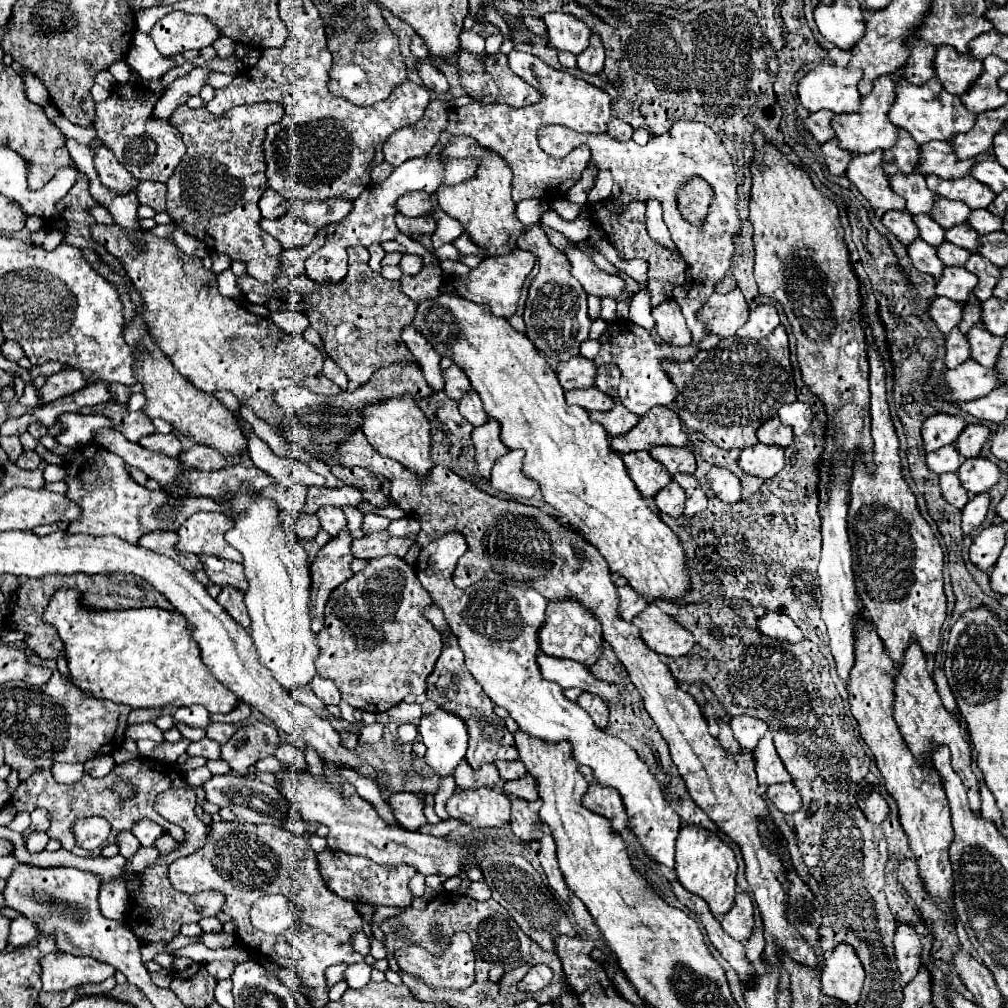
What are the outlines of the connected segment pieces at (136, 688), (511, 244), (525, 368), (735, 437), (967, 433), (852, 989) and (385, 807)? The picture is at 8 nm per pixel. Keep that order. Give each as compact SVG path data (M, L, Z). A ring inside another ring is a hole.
M59 589L43 619L57 627L65 643L67 667L77 687L93 697L123 703L133 709L177 709L203 705L209 713L231 713L239 701L221 685L201 661L201 651L191 637L187 619L167 609L85 611L77 603L77 591Z
M449 137L449 141L441 149L441 157L445 159L477 159L475 177L459 183L459 185L441 185L435 193L437 205L453 219L457 219L467 235L477 241L477 245L485 247L489 255L509 253L517 247L517 235L525 229L525 225L515 217L515 203L511 199L511 167L509 163L477 143L473 137Z
M441 293L435 299L417 303L413 325L441 357L453 359L453 363L467 373L471 387L483 401L485 413L501 423L501 441L505 447L525 449L525 475L539 481L543 499L555 509L557 517L567 517L567 523L573 529L579 529L577 533L599 549L613 573L621 573L629 585L649 601L655 597L673 599L689 589L685 553L677 535L661 521L655 507L637 491L621 455L611 449L607 431L591 421L585 409L567 405L555 369L539 355L525 333L515 331L507 319L495 317L487 305L477 305L455 293Z
M779 325L765 339L723 339L715 349L699 351L689 363L669 363L679 391L673 409L687 429L705 433L721 449L745 449L757 443L757 429L775 417L781 405L797 401L787 331Z
M977 423L977 425L967 425L965 431L957 439L957 449L961 451L963 457L977 457L985 441L989 439L991 431L989 427Z
M841 943L825 961L825 969L821 973L821 989L825 995L853 1005L861 997L863 981L865 969L857 957L857 951L851 945Z
M343 769L341 776L345 781L350 782L350 784L355 787L357 794L361 798L370 802L375 809L377 809L377 812L386 823L389 823L389 821L391 821L393 825L398 823L392 813L390 805L382 798L381 790L374 781L359 775L352 769Z

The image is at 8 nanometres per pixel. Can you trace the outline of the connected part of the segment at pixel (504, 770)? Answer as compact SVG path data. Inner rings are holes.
M517 759L517 761L497 761L495 763L499 767L499 773L501 773L501 779L505 781L511 781L511 779L521 779L527 775L525 771L525 765Z

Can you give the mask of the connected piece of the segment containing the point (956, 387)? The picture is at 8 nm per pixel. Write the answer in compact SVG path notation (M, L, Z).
M969 359L969 363L963 363L957 369L949 369L945 373L945 383L949 389L939 391L939 397L953 401L971 401L989 395L995 387L1001 385L1001 379L995 369L983 367L981 363Z

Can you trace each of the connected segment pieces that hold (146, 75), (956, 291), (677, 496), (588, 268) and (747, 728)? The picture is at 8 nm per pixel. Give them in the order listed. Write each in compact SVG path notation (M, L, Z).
M135 33L133 47L127 55L127 65L131 71L137 71L143 79L159 79L169 69L175 67L175 63L169 57L161 57L157 47L153 45L153 39L147 33Z
M945 267L945 275L937 279L937 295L953 299L957 303L965 303L977 285L977 275L967 271L965 267Z
M671 481L667 487L663 487L655 495L655 503L661 513L667 513L671 517L679 517L685 509L685 491L677 481Z
M569 245L565 249L565 255L569 257L573 277L581 283L585 293L603 299L603 297L619 297L621 291L625 289L625 281L619 275L603 273L599 267L595 267L589 255L579 251L575 245Z
M749 715L731 717L731 729L733 729L733 735L739 741L741 749L745 749L745 751L753 751L757 747L759 739L769 731L765 721L749 717Z

